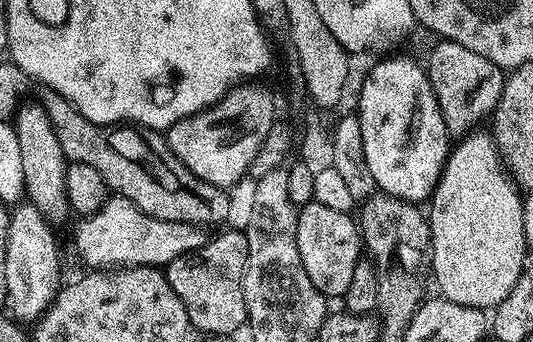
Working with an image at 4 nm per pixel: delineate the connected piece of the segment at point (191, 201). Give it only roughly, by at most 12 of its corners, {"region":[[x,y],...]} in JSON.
{"region":[[40,92],[69,163],[152,219],[221,223],[226,188],[162,132],[87,121]]}

